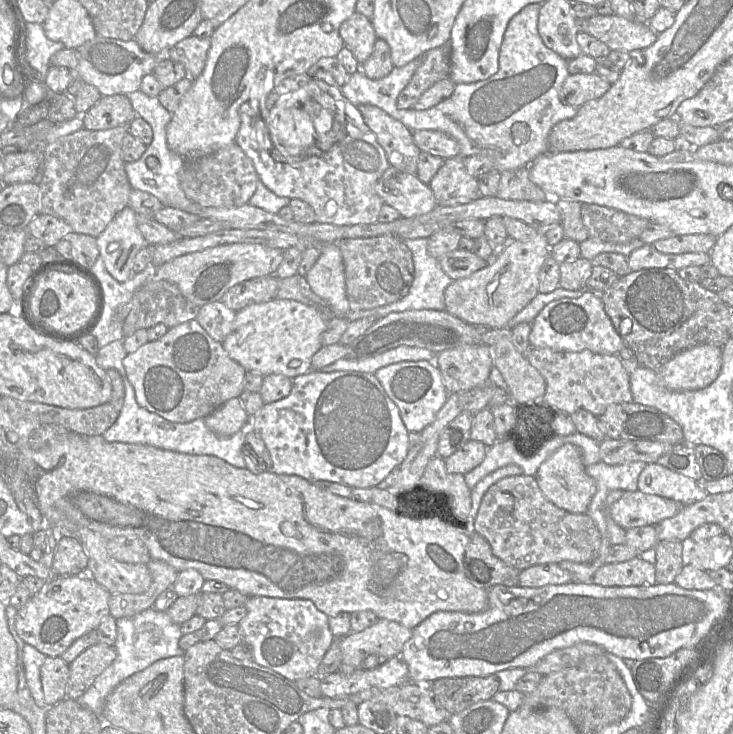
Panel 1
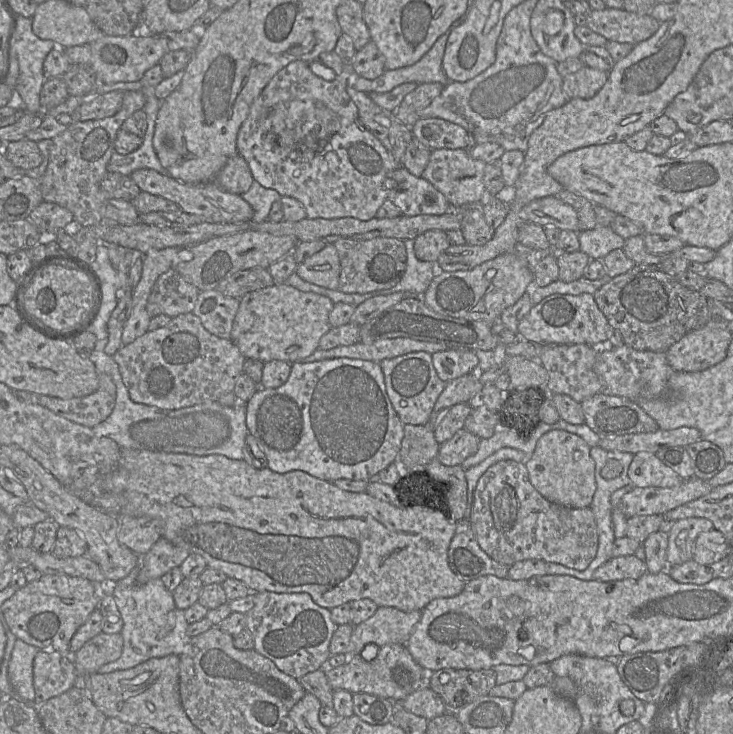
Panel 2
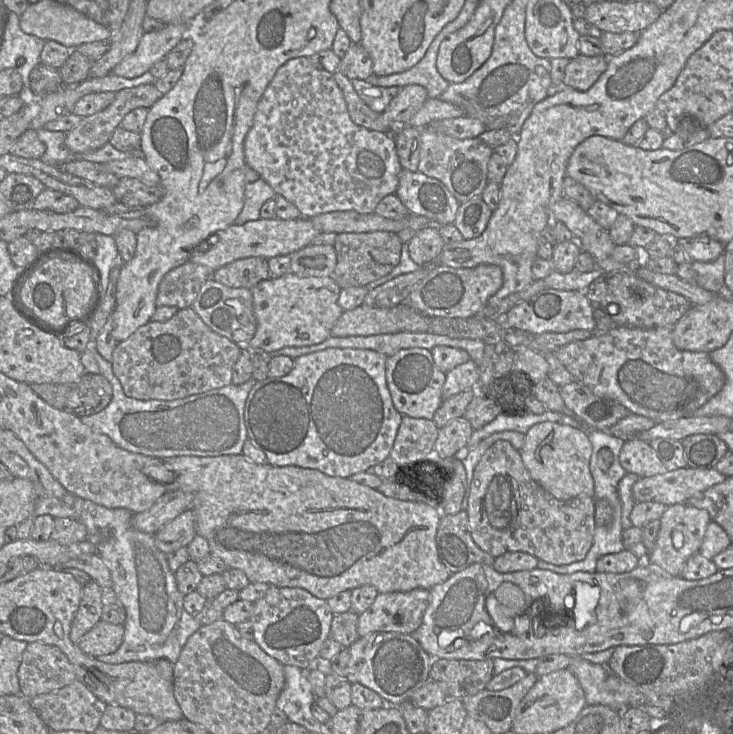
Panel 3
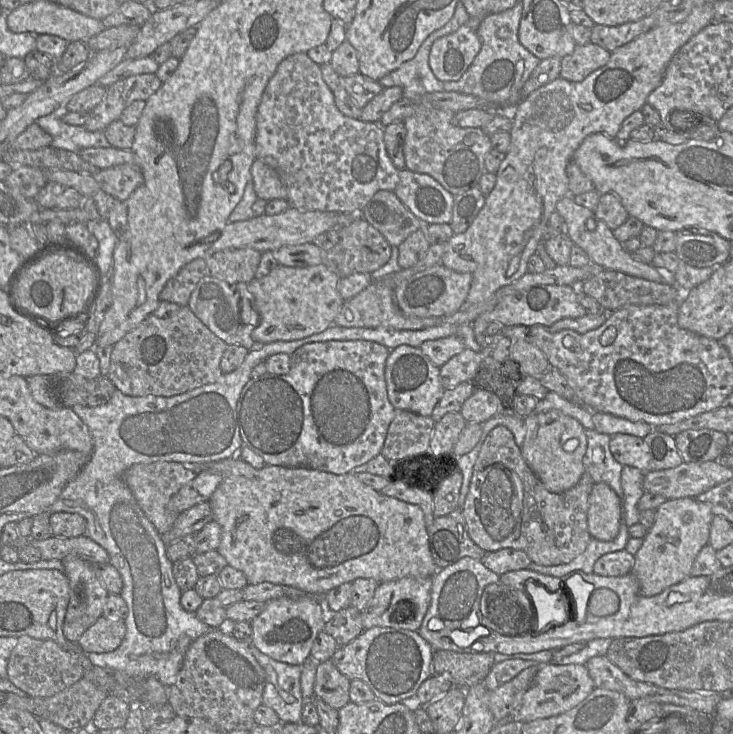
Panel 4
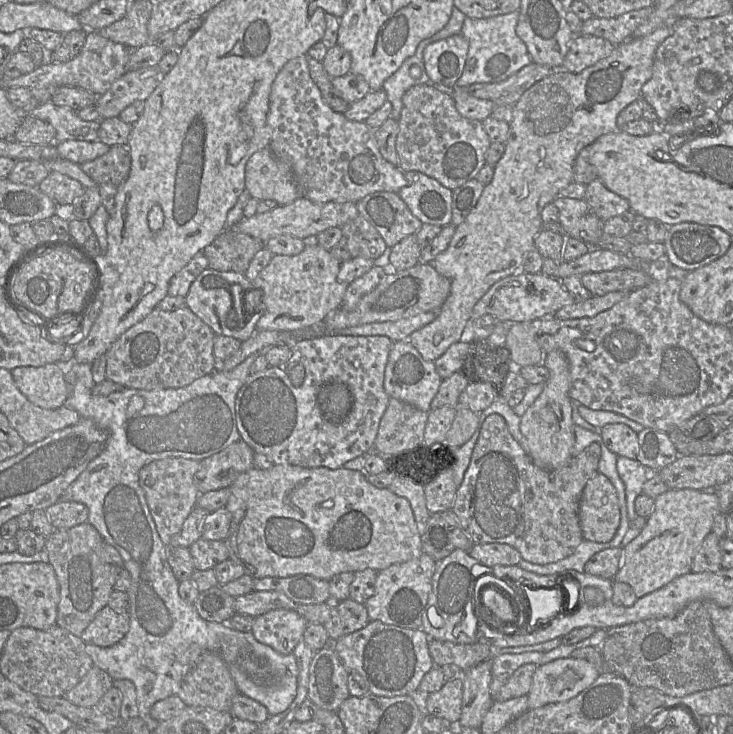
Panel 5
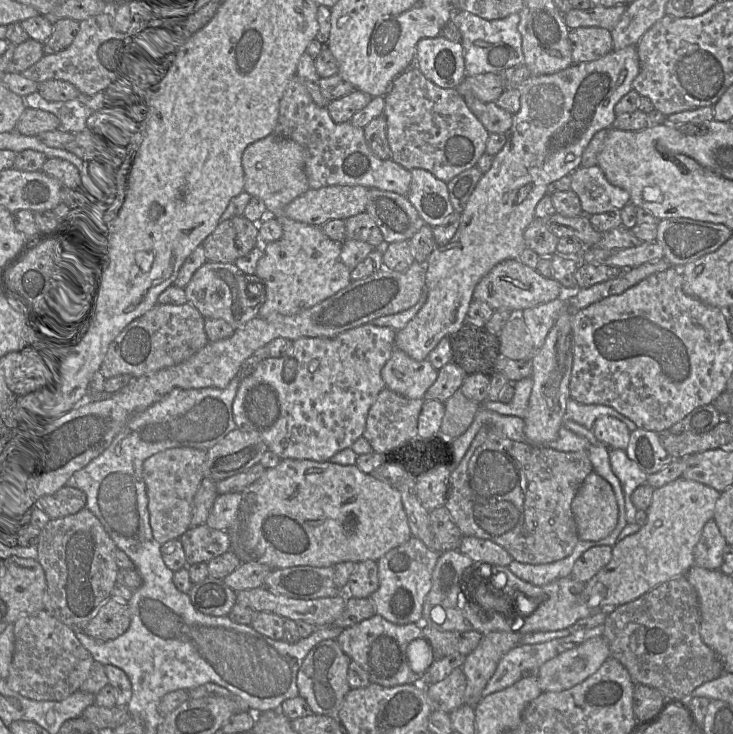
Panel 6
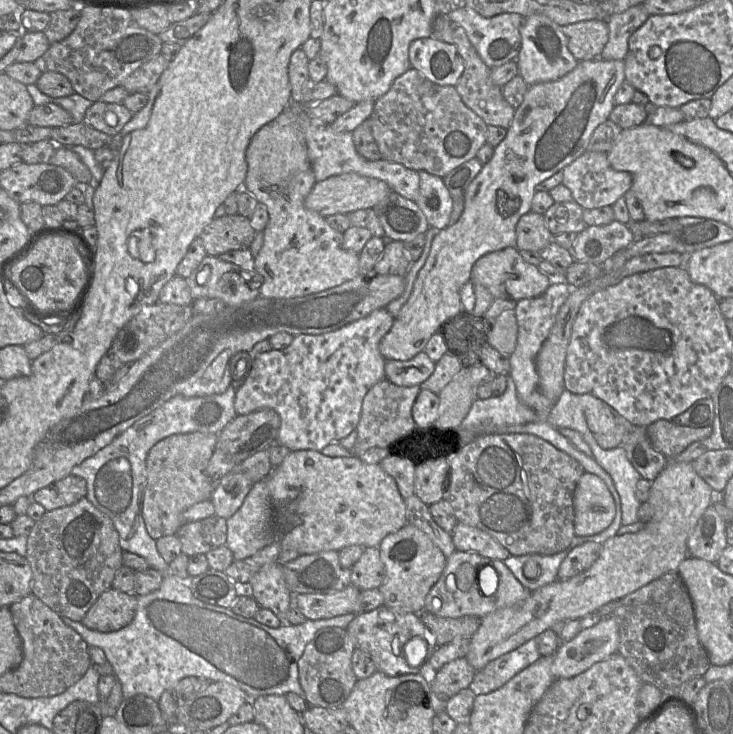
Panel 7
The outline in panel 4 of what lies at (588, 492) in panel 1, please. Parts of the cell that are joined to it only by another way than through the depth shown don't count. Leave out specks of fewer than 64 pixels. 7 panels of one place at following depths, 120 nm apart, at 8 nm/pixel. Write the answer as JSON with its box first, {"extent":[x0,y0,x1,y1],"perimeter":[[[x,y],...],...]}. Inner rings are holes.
{"extent":[522,410,586,493],"perimeter":[[[558,410],[532,413],[524,418],[524,423],[526,435],[522,454],[545,488],[553,493],[562,493],[574,487],[585,473],[586,429],[575,418]]]}

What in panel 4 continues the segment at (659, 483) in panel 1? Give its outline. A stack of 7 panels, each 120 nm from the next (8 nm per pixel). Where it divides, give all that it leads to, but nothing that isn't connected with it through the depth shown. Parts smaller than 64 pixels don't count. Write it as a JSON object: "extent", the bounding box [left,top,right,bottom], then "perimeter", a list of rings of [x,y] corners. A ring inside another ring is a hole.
{"extent":[609,433,651,473],"perimeter":[[[617,433],[611,436],[609,448],[615,460],[623,466],[632,466],[645,473],[651,471],[651,454],[642,438]]]}

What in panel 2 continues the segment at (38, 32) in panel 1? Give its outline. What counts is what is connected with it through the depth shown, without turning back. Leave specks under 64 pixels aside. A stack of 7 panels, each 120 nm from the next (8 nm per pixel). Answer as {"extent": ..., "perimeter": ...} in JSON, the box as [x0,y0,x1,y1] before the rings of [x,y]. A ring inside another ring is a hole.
{"extent":[11,14,56,113],"perimeter":[[[17,14],[16,29],[11,40],[11,50],[18,61],[18,76],[12,102],[29,113],[41,113],[40,91],[45,80],[43,62],[56,46],[51,40],[38,38],[32,30],[32,18]]]}

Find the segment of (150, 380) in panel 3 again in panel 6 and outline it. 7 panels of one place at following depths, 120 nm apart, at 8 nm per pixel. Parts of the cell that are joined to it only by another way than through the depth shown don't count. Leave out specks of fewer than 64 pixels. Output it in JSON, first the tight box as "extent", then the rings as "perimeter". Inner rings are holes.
{"extent":[99,303,208,379],"perimeter":[[[157,303],[111,342],[99,370],[106,379],[122,374],[139,378],[182,363],[208,343],[204,323],[205,318],[191,303]]]}

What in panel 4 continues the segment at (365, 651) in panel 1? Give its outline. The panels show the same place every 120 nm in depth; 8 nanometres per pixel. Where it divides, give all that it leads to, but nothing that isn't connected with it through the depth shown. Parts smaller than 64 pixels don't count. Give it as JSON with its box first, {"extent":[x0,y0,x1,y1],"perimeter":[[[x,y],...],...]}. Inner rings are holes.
{"extent":[361,577,432,631],"perimeter":[[[414,577],[379,583],[373,598],[361,611],[364,630],[379,626],[418,631],[431,602],[432,583],[432,578]]]}

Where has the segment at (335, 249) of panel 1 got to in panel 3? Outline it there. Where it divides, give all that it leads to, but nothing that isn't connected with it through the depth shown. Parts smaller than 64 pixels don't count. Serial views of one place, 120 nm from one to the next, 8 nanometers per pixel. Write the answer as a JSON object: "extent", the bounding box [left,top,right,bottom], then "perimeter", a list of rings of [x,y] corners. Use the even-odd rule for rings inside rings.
{"extent":[290,245,337,277],"perimeter":[[[308,245],[290,255],[290,272],[300,277],[333,277],[337,263],[333,245]]]}

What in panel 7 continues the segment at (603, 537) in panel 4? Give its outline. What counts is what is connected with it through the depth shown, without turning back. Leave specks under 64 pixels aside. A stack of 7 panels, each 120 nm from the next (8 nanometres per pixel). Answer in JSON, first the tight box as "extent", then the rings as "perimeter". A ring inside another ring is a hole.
{"extent":[573,472,616,536],"perimeter":[[[584,472],[573,496],[574,529],[577,536],[591,536],[604,531],[614,520],[616,504],[604,481]]]}

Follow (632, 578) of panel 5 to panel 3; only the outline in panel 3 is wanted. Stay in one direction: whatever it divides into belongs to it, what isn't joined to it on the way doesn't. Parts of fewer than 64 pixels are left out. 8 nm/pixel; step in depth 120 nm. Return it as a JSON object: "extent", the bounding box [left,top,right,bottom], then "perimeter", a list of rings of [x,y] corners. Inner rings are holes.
{"extent":[643,503,712,576],"perimeter":[[[687,503],[668,506],[660,518],[660,529],[654,549],[643,562],[658,567],[672,576],[680,576],[681,571],[690,556],[699,552],[709,523],[712,521],[709,513]]]}

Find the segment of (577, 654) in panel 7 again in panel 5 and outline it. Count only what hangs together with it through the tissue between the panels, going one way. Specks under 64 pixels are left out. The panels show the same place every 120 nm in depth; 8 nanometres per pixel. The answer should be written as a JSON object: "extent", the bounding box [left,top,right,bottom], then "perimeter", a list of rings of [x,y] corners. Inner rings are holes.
{"extent":[527,657,600,708],"perimeter":[[[572,657],[538,666],[527,694],[528,708],[568,701],[589,687],[599,674],[600,671],[589,661]]]}

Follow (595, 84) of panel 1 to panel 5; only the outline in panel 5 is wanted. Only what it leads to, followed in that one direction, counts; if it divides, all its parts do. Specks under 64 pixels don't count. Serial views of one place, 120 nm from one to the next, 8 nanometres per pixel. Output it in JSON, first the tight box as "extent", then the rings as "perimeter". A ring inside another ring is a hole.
{"extent":[560,35,615,73],"perimeter":[[[575,35],[569,44],[568,53],[560,69],[579,73],[611,55],[615,47],[601,37]]]}

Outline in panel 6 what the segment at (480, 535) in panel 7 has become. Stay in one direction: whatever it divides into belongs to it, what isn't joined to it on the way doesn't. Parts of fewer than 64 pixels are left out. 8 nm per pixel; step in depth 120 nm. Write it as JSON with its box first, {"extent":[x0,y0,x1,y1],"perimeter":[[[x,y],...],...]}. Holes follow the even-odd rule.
{"extent":[459,536,513,567],"perimeter":[[[463,536],[459,551],[469,556],[475,563],[508,567],[513,561],[511,555],[500,545],[491,540],[472,536]]]}

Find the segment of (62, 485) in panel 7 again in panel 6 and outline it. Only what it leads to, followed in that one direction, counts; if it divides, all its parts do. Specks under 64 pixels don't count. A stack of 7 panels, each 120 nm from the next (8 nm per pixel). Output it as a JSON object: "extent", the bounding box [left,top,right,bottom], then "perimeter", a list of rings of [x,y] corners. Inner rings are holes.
{"extent":[39,485,86,518],"perimeter":[[[64,485],[44,496],[39,505],[49,518],[62,518],[79,512],[86,506],[86,494],[75,487]]]}

